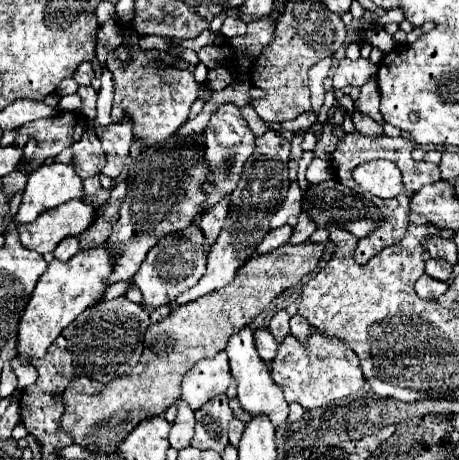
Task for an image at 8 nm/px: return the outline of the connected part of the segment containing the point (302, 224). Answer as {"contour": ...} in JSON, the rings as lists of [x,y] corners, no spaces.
{"contour":[[[300,214],[298,226],[294,228],[290,242],[292,244],[302,244],[302,242],[306,242],[314,234],[314,230],[316,230],[316,222],[308,214]]]}

